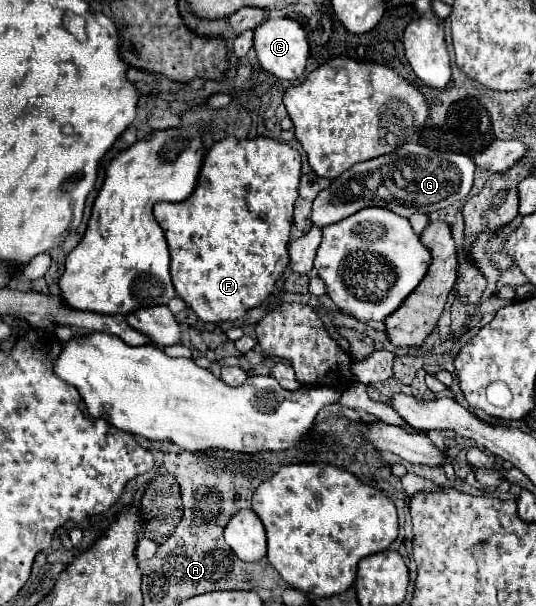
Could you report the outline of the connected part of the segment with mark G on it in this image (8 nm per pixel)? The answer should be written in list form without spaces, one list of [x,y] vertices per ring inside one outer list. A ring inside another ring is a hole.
[[[406,143],[398,151],[352,165],[336,177],[332,185],[318,193],[312,207],[312,223],[326,227],[338,223],[364,207],[384,207],[400,217],[414,213],[434,213],[458,201],[464,201],[472,189],[476,165],[464,153],[434,151],[424,145]]]

